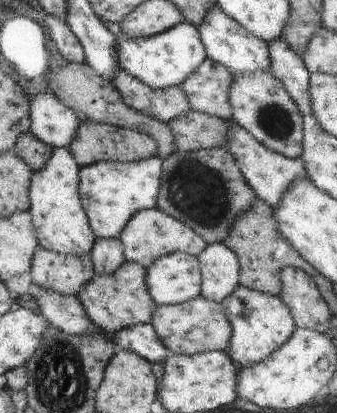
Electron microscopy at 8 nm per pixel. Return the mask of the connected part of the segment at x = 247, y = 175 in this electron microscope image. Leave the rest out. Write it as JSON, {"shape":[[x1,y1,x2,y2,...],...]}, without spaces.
{"shape":[[229,120,232,124,228,137,228,144,225,146,228,152,232,153,235,158,243,179,250,185,255,197,265,202,271,209,275,209,296,181,303,181,308,178,308,173,300,159,291,159,278,153,268,150,263,144,253,139,243,128,240,128,233,120]]}

